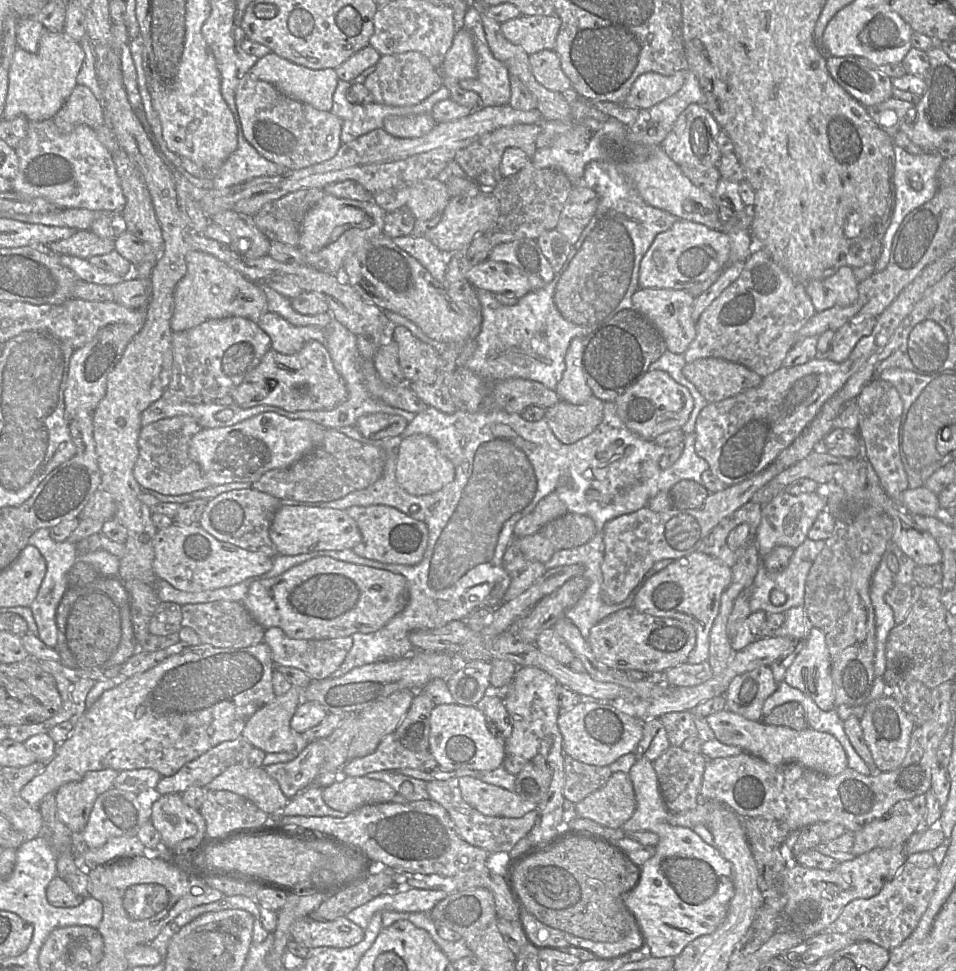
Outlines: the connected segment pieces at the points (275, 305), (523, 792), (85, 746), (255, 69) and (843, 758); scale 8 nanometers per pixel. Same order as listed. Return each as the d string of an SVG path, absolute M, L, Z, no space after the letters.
M259 283L267 298L267 311L279 314L295 326L318 326L326 328L332 318L329 312L317 315L303 315L296 312L289 298L278 293L269 286Z
M537 755L516 775L514 792L523 799L538 804L547 792L551 778L546 760Z
M262 641L259 644L245 648L217 648L210 644L199 644L189 646L181 652L167 657L153 668L138 673L129 678L121 678L117 686L104 692L99 699L82 715L74 719L74 729L71 735L63 743L58 745L55 755L45 763L45 769L42 773L34 777L21 790L21 797L34 808L39 808L44 797L52 792L56 792L62 785L81 780L86 773L91 771L101 771L113 769L118 772L133 769L153 769L162 777L172 776L177 773L186 763L198 758L209 749L225 741L232 741L242 736L242 732L248 719L260 708L270 703L276 696L272 685L272 672L274 662L272 652L269 646Z
M273 52L259 58L249 69L248 74L251 77L272 84L288 97L307 103L312 107L323 111L331 110L332 95L337 87L339 79L335 70L332 68L312 70L296 65L279 57Z
M727 709L705 718L715 738L725 745L736 746L772 765L798 763L808 769L828 776L835 776L848 768L847 755L841 744L831 735L810 728L794 729L766 725L762 721L748 720Z

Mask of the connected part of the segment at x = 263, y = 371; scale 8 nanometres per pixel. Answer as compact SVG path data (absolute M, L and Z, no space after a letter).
M311 340L299 352L291 355L269 349L230 395L241 408L268 405L288 412L329 411L347 400L348 390L333 365L326 345Z

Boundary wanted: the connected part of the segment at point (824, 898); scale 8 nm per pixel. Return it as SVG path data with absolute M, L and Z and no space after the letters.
M901 846L872 849L850 861L839 863L833 870L790 863L781 878L781 893L786 904L778 917L776 932L793 933L807 940L828 930L848 903L877 895L884 884L897 875L906 861L904 846Z

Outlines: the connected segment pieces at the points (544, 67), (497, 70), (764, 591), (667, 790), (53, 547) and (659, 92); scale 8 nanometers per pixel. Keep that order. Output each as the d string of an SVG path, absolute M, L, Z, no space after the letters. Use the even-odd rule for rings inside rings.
M543 50L529 55L529 63L535 79L546 89L561 94L572 89L554 50Z
M479 7L468 8L464 17L464 28L473 36L477 76L459 81L460 87L477 93L482 107L507 105L511 96L510 74L507 68L493 57L488 47Z
M807 538L799 547L794 549L788 565L777 571L768 570L760 563L757 574L750 586L749 605L751 612L764 611L767 614L784 613L792 607L804 606L805 584L813 561L817 558L825 546L825 541L813 541ZM773 590L780 590L787 595L783 605L775 606L770 601L770 594Z
M670 746L652 762L661 796L671 813L694 809L702 800L700 790L707 761L702 753Z
M44 528L42 532L39 532L37 534L34 533L33 536L30 537L28 540L28 544L38 548L38 550L40 551L40 553L42 554L42 556L46 561L46 574L40 585L36 598L34 599L34 601L31 603L29 607L32 611L33 617L38 627L38 637L48 647L55 648L58 642L56 612L57 612L58 605L68 588L68 573L72 568L72 566L74 565L74 563L77 561L77 549L76 549L76 543L72 543L69 540L66 540L63 542L54 541L50 537L50 531L45 531L45 530L47 530L47 528Z
M686 71L670 76L645 73L636 79L624 104L630 108L651 108L678 92L684 84L685 77Z

